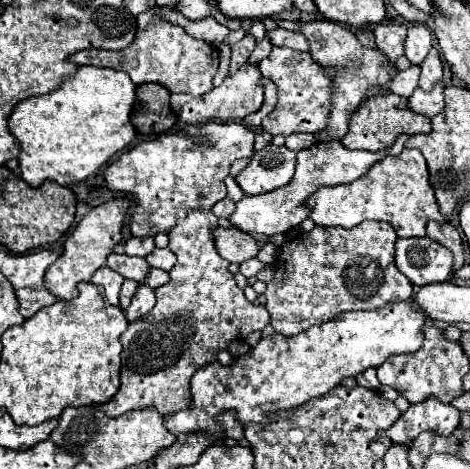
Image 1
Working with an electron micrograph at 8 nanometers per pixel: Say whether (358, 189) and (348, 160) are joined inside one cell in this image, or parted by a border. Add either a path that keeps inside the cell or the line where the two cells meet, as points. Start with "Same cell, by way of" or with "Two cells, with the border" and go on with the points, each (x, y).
Two cells, with the border (317, 191), (321, 186), (338, 186), (339, 184), (351, 183), (353, 180), (363, 176), (363, 174), (366, 174), (373, 164), (389, 157)

